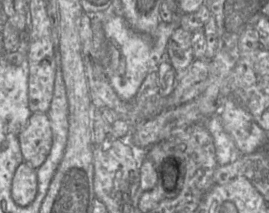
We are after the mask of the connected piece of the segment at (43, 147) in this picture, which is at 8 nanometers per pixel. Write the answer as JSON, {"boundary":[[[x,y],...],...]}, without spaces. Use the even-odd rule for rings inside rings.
{"boundary":[[[32,113],[18,136],[23,159],[35,170],[48,157],[52,146],[52,131],[47,113]]]}

